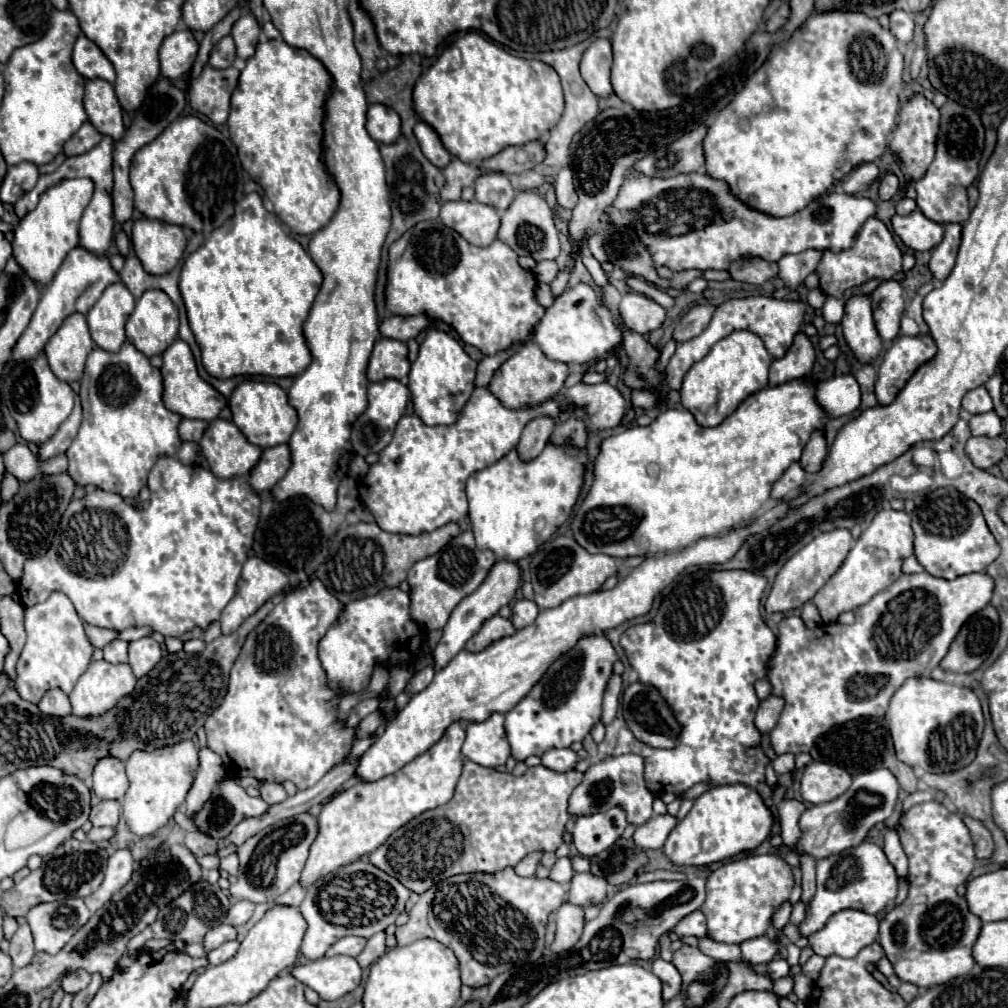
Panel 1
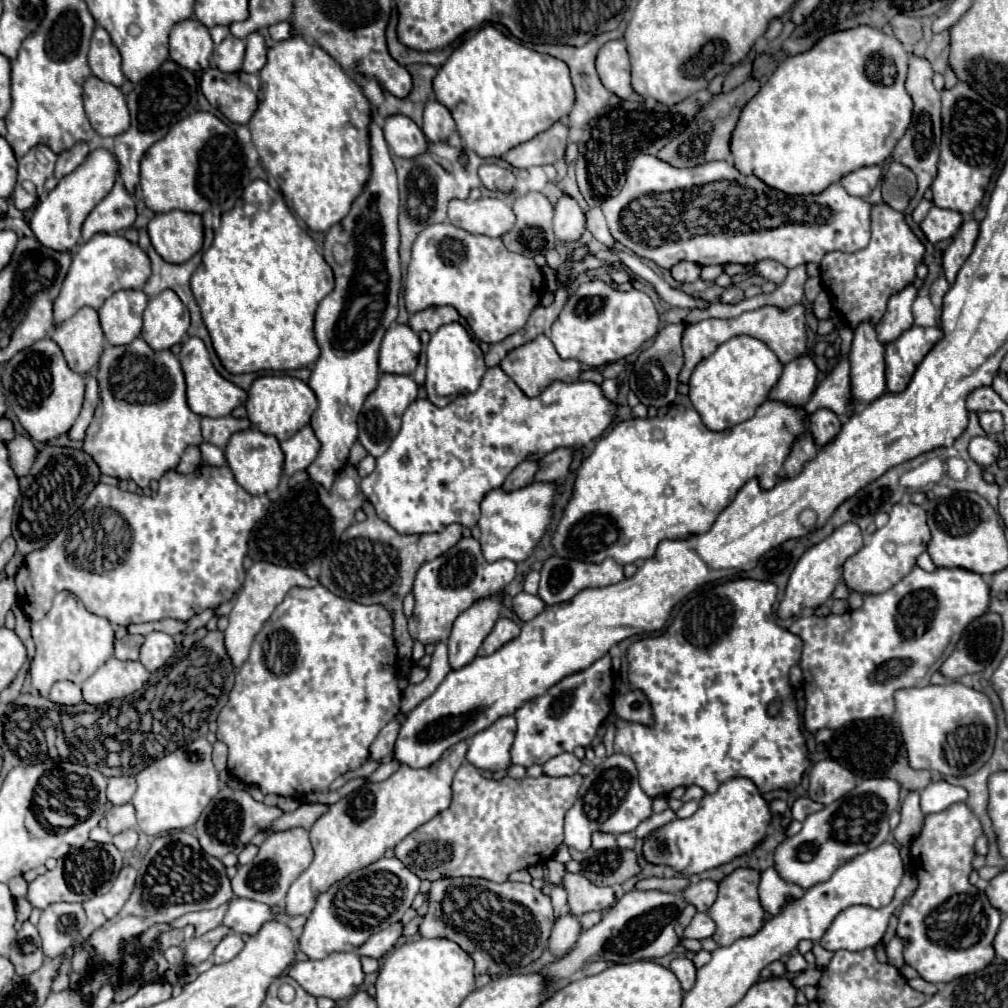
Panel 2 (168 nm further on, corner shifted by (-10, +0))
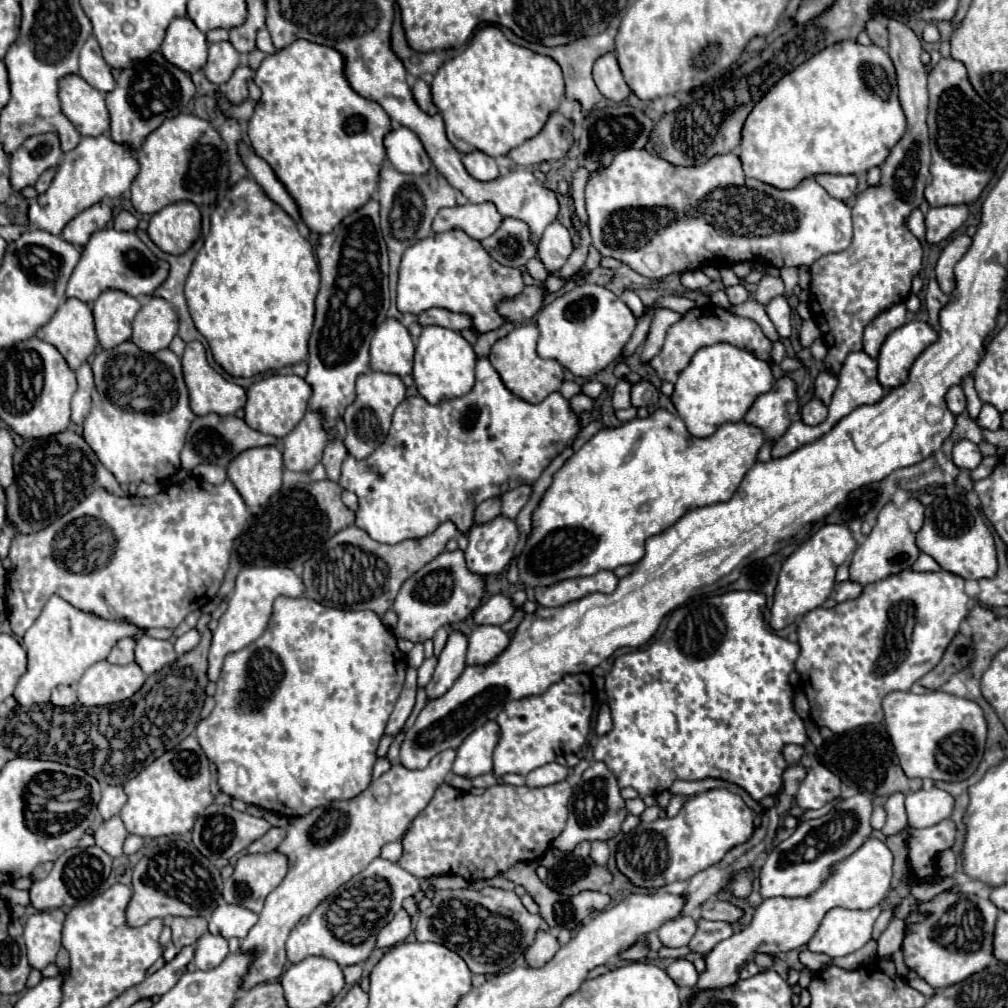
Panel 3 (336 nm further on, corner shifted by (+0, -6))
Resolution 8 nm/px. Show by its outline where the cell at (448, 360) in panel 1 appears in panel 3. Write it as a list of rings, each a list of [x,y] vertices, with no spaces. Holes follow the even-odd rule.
[[[436,325],[422,329],[418,343],[416,343],[412,377],[416,381],[418,393],[428,403],[436,405],[438,401],[466,395],[474,385],[474,365],[476,365],[476,353],[472,345],[458,331],[436,327]]]

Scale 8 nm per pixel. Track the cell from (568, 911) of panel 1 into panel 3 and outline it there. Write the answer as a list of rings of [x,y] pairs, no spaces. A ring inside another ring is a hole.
[[[538,931],[536,935],[536,941],[532,943],[532,947],[528,947],[528,951],[524,953],[524,959],[526,959],[526,965],[536,969],[536,967],[542,967],[544,963],[548,963],[556,951],[560,949],[556,937],[548,931]]]

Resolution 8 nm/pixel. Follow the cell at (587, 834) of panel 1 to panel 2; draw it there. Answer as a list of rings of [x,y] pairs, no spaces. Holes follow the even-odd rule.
[[[594,831],[592,833],[592,849],[614,849],[616,847],[616,835]]]

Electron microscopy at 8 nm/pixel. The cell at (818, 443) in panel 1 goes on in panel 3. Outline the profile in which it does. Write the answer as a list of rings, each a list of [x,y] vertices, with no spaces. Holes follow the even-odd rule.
[[[810,399],[804,407],[802,407],[802,411],[800,411],[800,415],[802,415],[802,421],[804,423],[808,423],[808,425],[818,425],[818,423],[822,423],[824,419],[826,419],[826,405],[824,403],[820,403],[820,399]]]

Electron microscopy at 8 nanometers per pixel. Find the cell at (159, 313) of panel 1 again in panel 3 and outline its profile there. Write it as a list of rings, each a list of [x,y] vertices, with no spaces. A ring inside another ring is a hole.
[[[150,297],[132,321],[132,343],[142,351],[156,353],[166,349],[178,333],[178,313],[160,297]]]

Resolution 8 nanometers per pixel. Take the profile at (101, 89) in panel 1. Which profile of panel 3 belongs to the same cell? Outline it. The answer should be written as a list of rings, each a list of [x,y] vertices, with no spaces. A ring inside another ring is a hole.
[[[66,75],[58,87],[60,109],[84,137],[96,137],[110,129],[104,93],[96,91],[80,75]]]

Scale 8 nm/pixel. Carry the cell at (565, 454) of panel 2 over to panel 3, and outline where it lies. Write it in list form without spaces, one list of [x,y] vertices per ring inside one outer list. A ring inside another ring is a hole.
[[[522,485],[522,487],[516,487],[508,493],[502,495],[502,509],[500,509],[500,515],[502,517],[508,517],[508,519],[514,519],[520,509],[526,505],[528,497],[530,497],[530,491],[532,487],[530,485]]]

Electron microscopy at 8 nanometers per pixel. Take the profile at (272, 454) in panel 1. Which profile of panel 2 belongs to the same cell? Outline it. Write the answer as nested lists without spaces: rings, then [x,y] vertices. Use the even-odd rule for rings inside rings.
[[[306,425],[294,437],[282,441],[280,447],[284,451],[284,475],[290,477],[296,471],[304,471],[316,459],[320,443],[310,425]]]

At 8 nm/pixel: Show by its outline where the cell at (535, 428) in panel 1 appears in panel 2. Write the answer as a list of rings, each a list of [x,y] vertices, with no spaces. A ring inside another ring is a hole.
[[[524,459],[520,465],[516,465],[516,467],[512,469],[512,473],[508,475],[508,479],[504,481],[502,487],[504,487],[506,491],[520,489],[520,487],[528,485],[528,483],[534,479],[536,471],[538,471],[538,459]]]

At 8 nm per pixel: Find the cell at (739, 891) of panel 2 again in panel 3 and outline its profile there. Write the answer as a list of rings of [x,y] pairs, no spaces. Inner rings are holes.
[[[698,921],[696,935],[690,939],[688,947],[696,953],[710,953],[720,941],[732,935],[732,925],[724,921]]]

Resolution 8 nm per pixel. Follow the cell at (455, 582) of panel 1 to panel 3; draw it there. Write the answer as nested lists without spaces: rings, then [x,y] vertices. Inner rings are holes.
[[[444,551],[420,571],[416,571],[410,579],[404,581],[400,593],[392,605],[398,615],[398,625],[394,633],[412,643],[424,643],[432,639],[438,627],[452,625],[464,621],[474,609],[480,605],[484,595],[484,579],[468,571],[462,551]]]

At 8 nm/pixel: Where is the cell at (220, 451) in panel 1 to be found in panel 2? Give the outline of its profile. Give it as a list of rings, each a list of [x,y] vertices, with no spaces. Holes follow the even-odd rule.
[[[244,429],[238,431],[230,437],[226,449],[226,463],[230,467],[230,471],[234,473],[236,481],[254,495],[262,495],[268,493],[272,489],[278,487],[280,479],[282,479],[282,461],[284,461],[284,453],[278,445],[278,439],[272,435],[264,435],[258,429]]]

